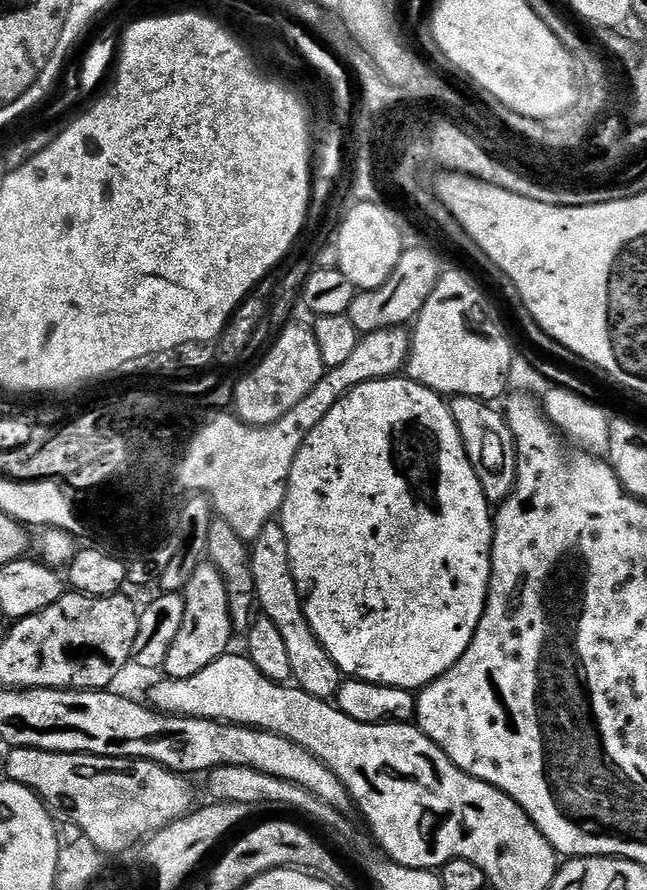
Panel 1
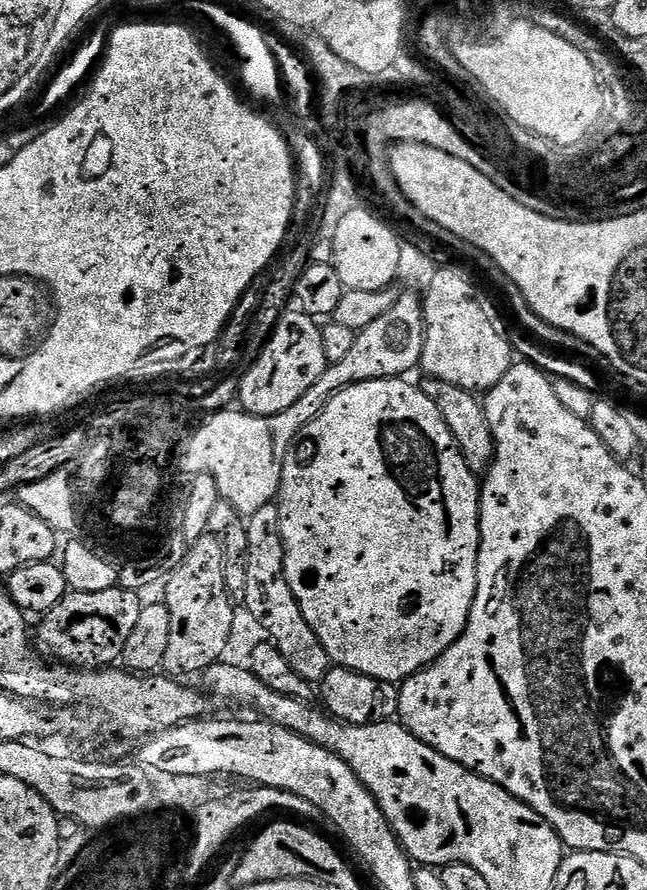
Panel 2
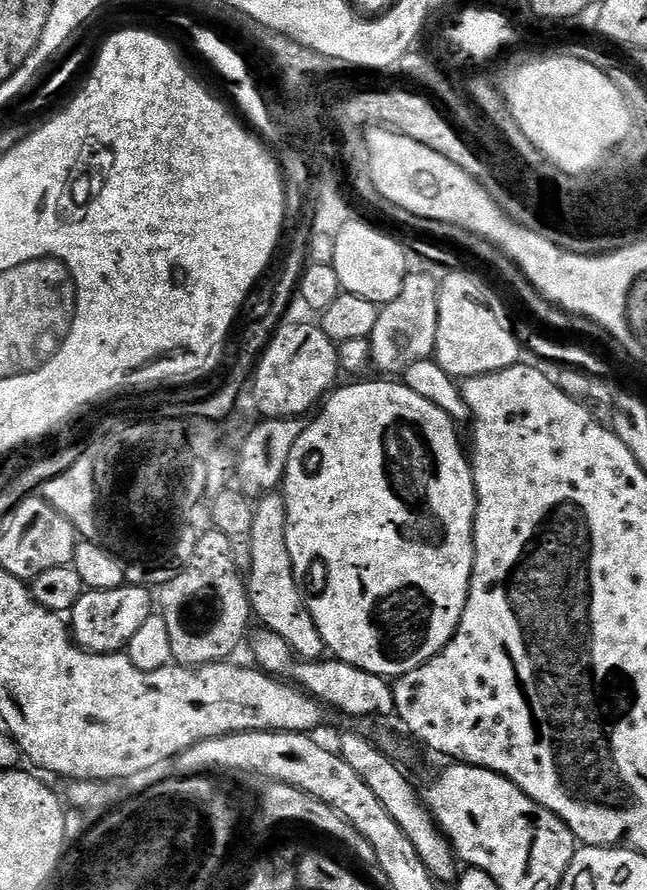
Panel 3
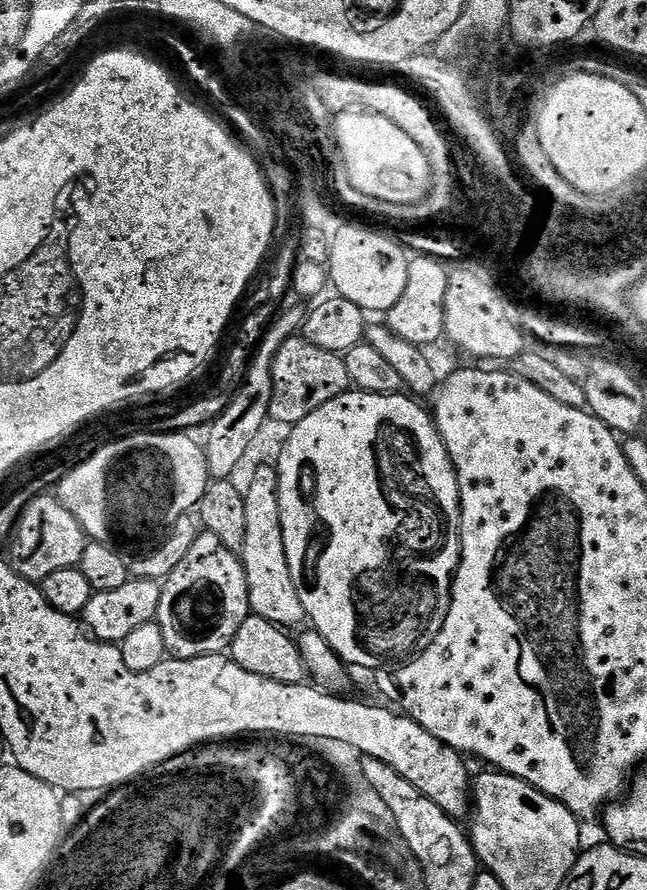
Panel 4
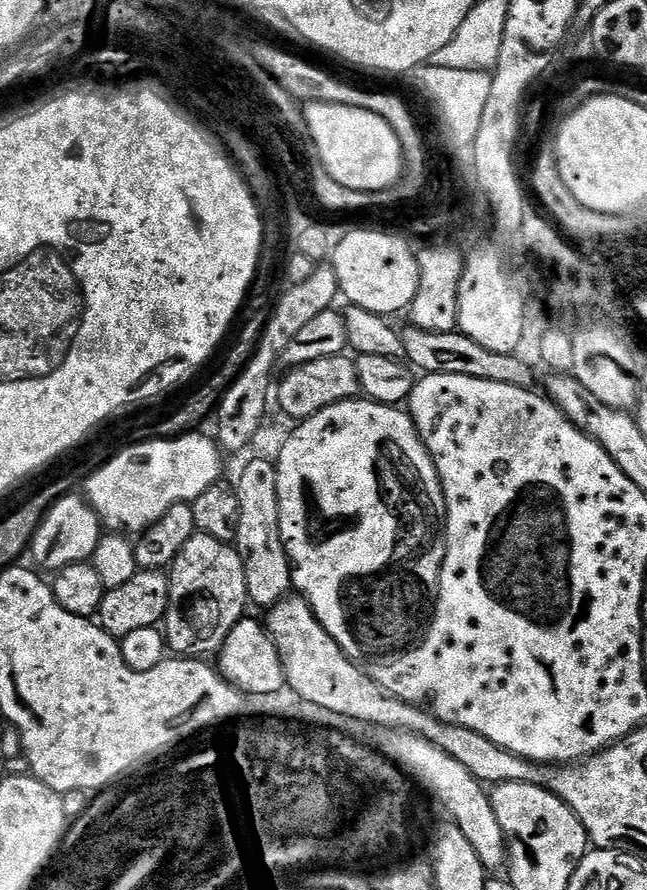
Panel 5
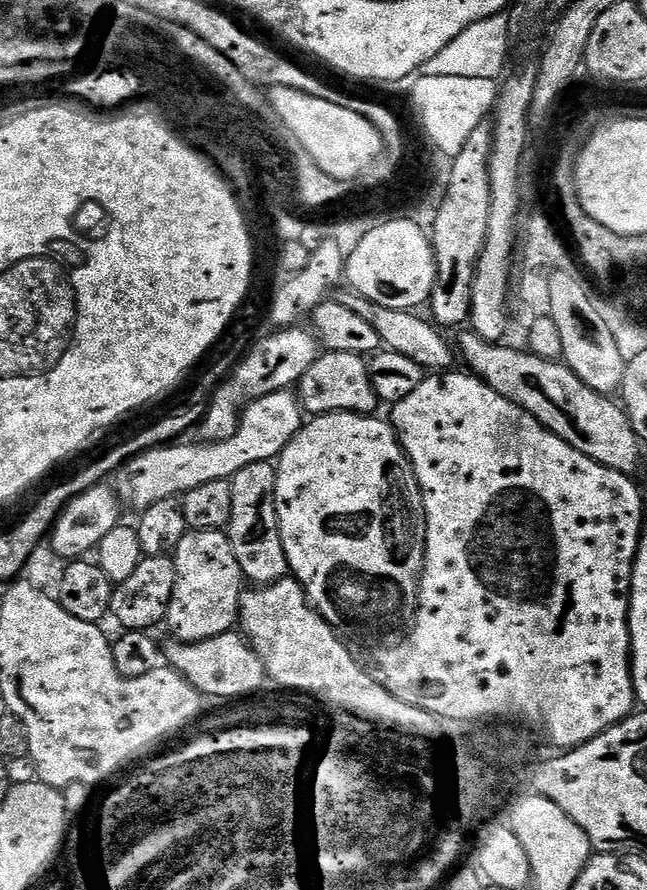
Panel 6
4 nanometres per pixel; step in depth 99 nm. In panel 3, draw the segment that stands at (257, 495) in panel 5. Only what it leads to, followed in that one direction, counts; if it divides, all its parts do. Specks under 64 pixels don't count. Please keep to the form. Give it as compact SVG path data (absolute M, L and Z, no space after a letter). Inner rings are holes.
M279 491L267 493L255 501L252 509L254 526L250 529L250 566L246 570L248 600L252 603L252 615L263 627L268 628L296 657L305 660L319 660L326 649L314 618L310 618L304 599L294 582L294 570L290 562L290 549L286 547L286 502Z

